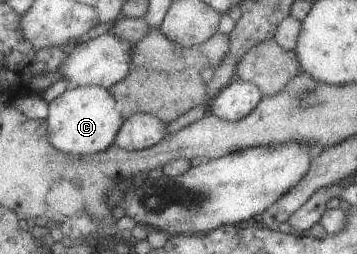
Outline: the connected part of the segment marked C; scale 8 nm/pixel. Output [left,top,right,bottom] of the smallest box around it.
[48,85,126,155]

